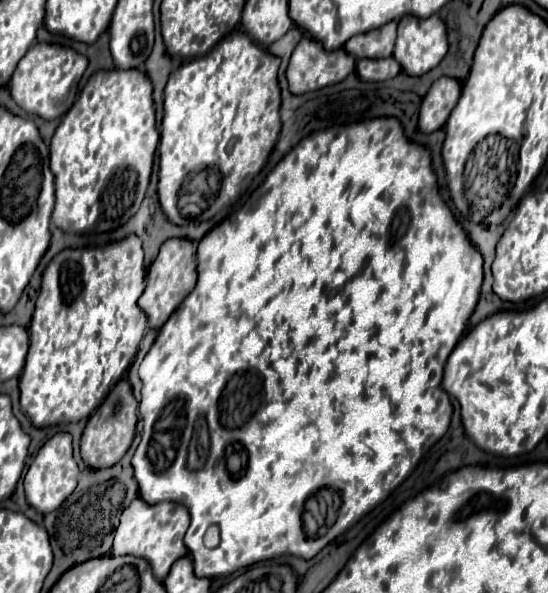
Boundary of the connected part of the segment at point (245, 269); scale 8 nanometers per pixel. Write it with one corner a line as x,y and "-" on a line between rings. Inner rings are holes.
379,117
379,121
341,125
339,129
325,129
301,139
251,193
249,201
235,211
233,219
223,219
217,227
213,227
199,241
197,249
199,283
159,329
153,347
139,365
139,377
143,381
139,403
143,433
131,461
139,483
139,495
151,505
159,501
173,501
187,507
191,521
184,543
199,577
227,575
283,553
311,559
329,541
347,531
359,521
359,517
381,503
415,469
423,453
449,429
453,407
449,395
441,391
443,365
465,333
467,321
477,305
479,287
483,281
483,257
467,239
453,211
439,195
429,149
409,141
397,117
-
199,413
205,413
209,419
211,453
203,469
189,471
185,465
187,445
-
311,497
317,499
317,517
313,517
315,533
303,523
305,503
-
209,525
221,527
221,545
215,549
207,549
203,545
203,535

